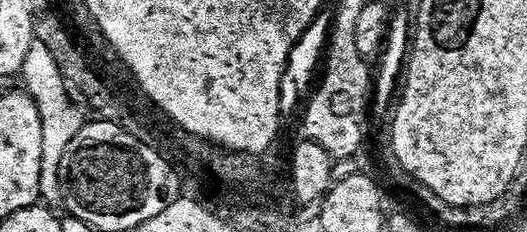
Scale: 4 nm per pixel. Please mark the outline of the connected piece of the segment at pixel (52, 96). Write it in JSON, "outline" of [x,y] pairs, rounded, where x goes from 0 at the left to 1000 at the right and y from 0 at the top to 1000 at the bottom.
{"outline":[[[59,172],[53,233],[46,233],[38,341],[42,341],[40,375],[68,440],[76,491],[80,591],[76,595],[76,819],[72,836],[89,884],[110,888],[118,879],[118,823],[110,780],[114,681],[121,681],[121,629],[129,629],[129,612],[137,612],[137,591],[144,582],[144,560],[152,560],[159,496],[156,500],[154,474],[140,453],[140,431],[133,418],[135,384],[114,319],[114,284],[106,284],[99,250],[99,216],[91,216],[83,181]]]}

